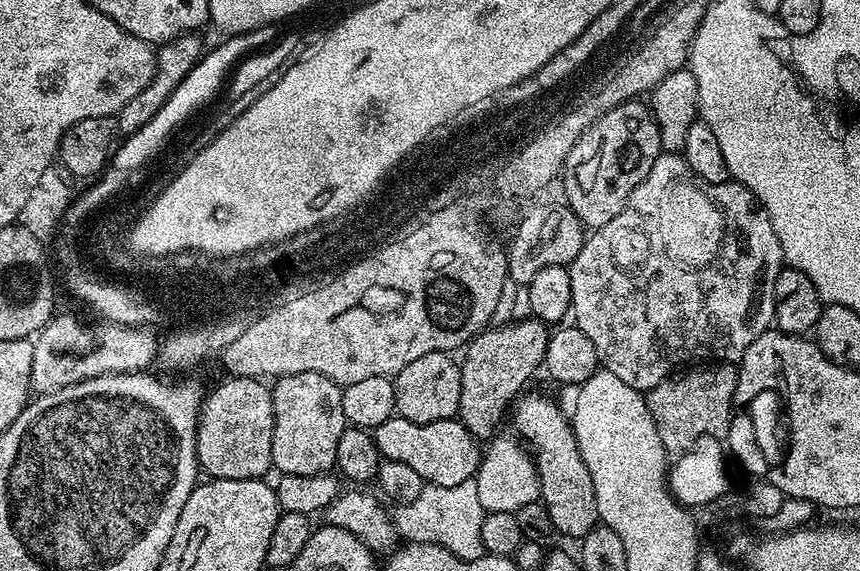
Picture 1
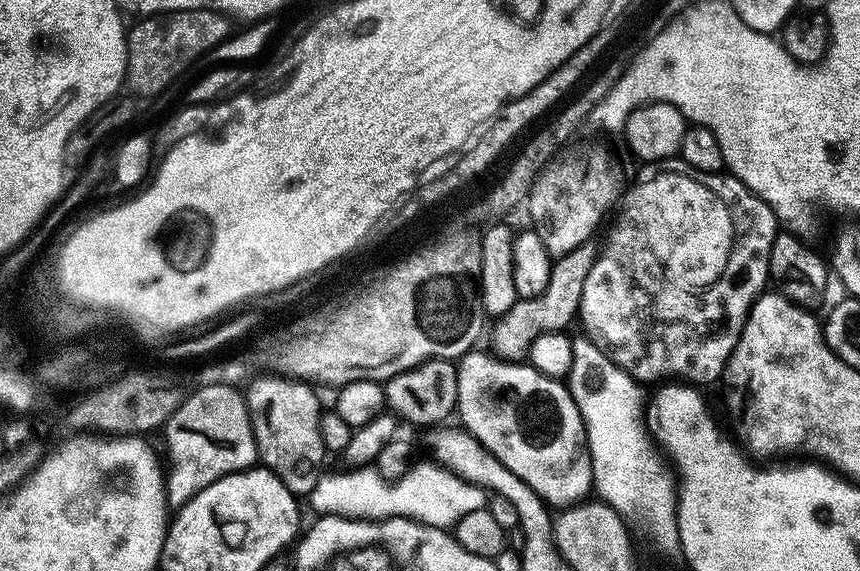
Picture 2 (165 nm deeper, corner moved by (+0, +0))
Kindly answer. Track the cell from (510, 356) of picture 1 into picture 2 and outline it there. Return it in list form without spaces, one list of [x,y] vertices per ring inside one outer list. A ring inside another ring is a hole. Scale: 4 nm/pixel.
[[[589,242],[565,252],[553,263],[552,278],[541,296],[529,300],[517,299],[516,304],[493,323],[496,325],[492,328],[491,351],[501,361],[523,361],[531,353],[532,344],[538,337],[547,332],[564,332],[567,324],[577,319],[582,302],[582,286],[586,286],[586,274],[590,274],[597,251],[597,245]]]

